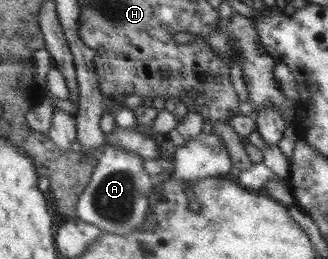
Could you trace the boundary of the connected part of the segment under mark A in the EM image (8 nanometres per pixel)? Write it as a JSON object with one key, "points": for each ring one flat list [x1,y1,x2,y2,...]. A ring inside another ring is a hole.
{"points":[[106,146,104,154,97,160,89,185,78,198,76,218,97,226,105,233,129,235,147,218,154,179,143,169,144,159,135,153,116,152,113,146]]}

